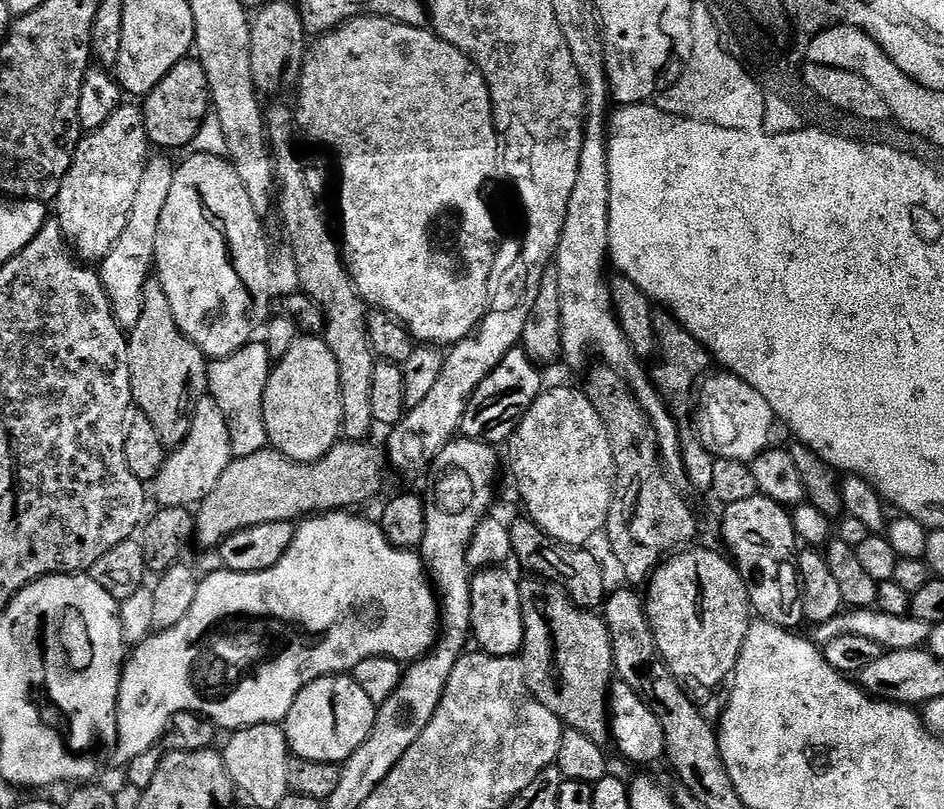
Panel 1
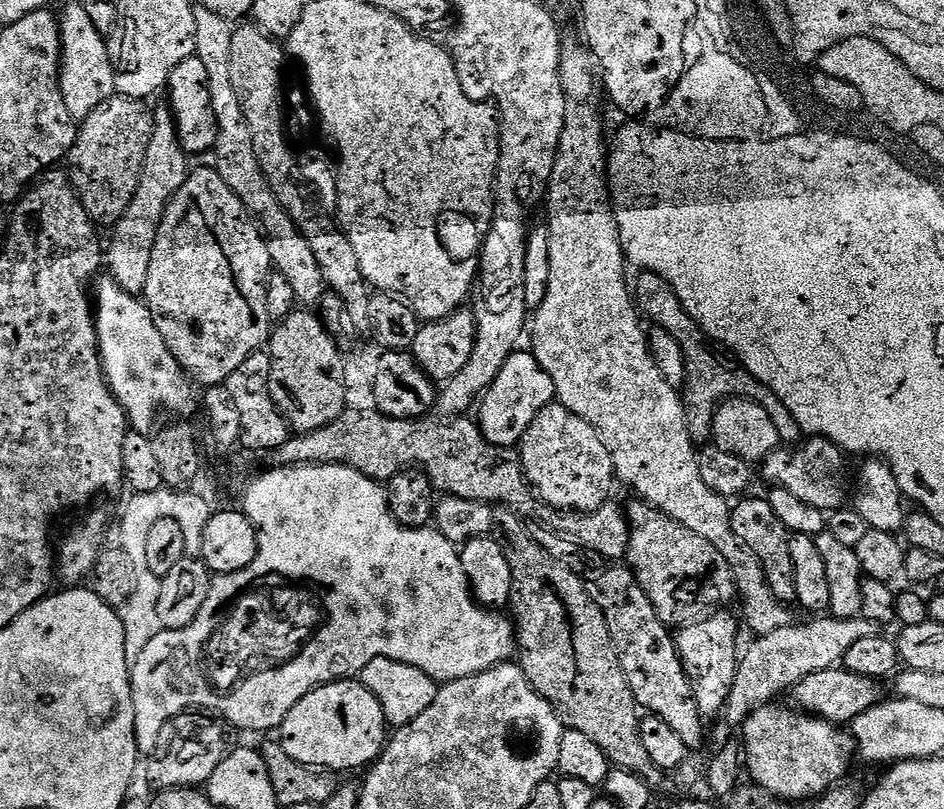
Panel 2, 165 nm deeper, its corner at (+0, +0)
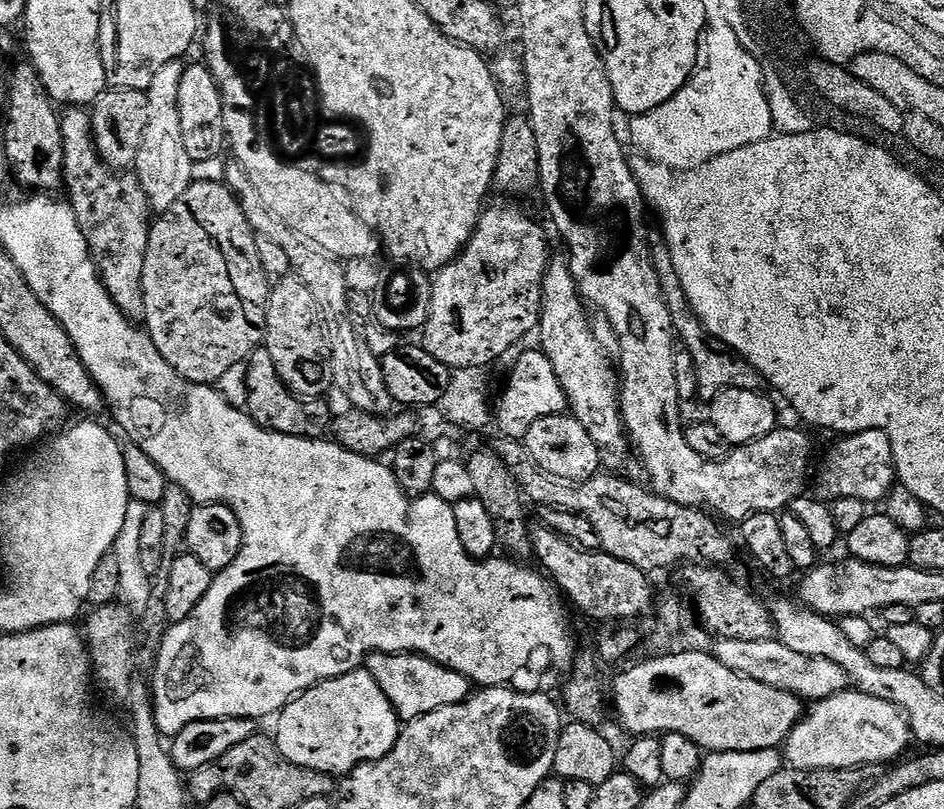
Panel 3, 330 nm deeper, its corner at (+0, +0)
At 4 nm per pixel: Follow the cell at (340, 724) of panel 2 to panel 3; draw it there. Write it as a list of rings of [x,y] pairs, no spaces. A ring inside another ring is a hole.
[[[367,670],[348,672],[301,692],[275,717],[276,749],[294,766],[340,778],[368,760],[381,760],[400,736],[401,721]]]

